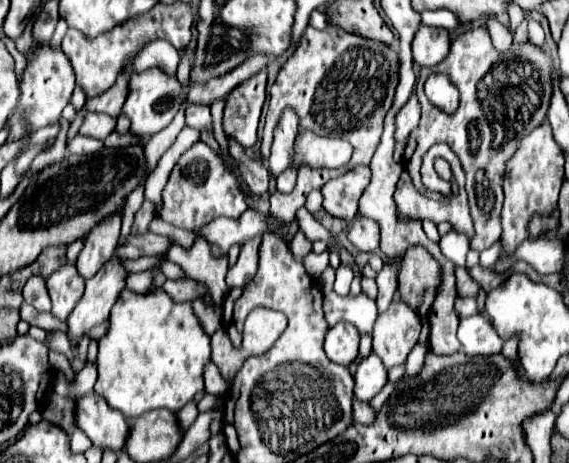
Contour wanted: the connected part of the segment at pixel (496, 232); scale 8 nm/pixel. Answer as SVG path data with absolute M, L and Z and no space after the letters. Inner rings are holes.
M486 25L468 29L458 39L454 39L448 55L436 67L420 69L420 77L416 81L416 95L422 105L422 119L420 125L410 133L410 139L406 143L404 165L406 169L410 169L416 189L430 199L438 199L438 193L426 191L426 187L422 185L420 163L422 155L434 143L450 145L450 149L460 157L462 169L466 173L470 215L476 227L472 249L476 251L484 251L486 247L500 239L502 227L498 221L500 219L498 209L502 209L502 177L506 171L506 163L510 155L516 153L520 139L532 133L546 117L552 95L550 75L552 61L542 49L534 47L532 43L526 43L512 45L508 55L500 55L492 45L492 37ZM434 71L446 73L460 91L460 105L454 113L444 113L440 107L432 105L424 95L422 85L426 77Z

